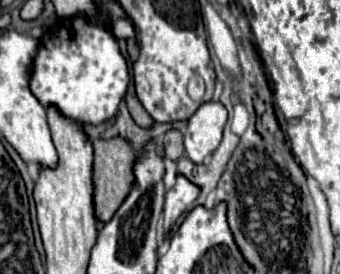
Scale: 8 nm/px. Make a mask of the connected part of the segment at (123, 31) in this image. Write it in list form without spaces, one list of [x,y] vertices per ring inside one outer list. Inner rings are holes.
[[[117,19],[117,21],[111,25],[111,31],[113,31],[113,35],[119,37],[119,39],[135,37],[135,31],[133,31],[133,25],[129,23],[129,19]]]

